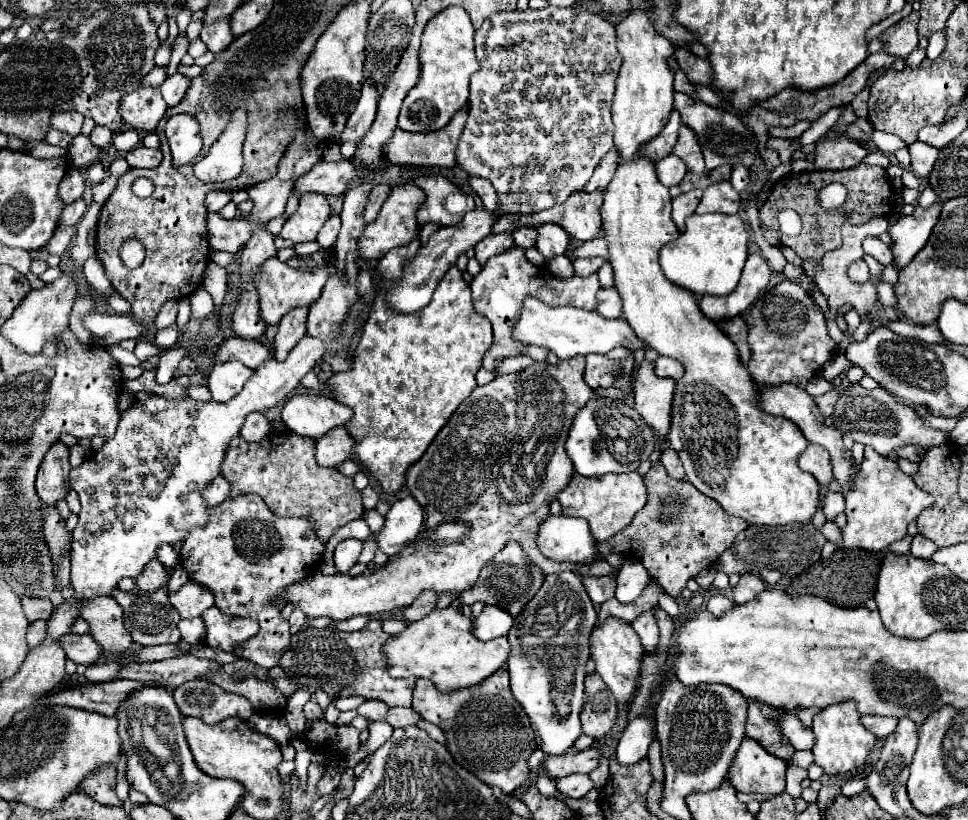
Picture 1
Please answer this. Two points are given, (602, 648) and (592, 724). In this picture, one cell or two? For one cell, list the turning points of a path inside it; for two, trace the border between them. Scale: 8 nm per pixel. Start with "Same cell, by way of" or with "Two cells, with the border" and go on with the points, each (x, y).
Two cells, with the border (596, 672), (603, 679), (603, 682), (605, 682), (605, 684), (607, 684), (607, 686), (611, 689), (611, 692), (617, 699), (618, 709), (620, 711)

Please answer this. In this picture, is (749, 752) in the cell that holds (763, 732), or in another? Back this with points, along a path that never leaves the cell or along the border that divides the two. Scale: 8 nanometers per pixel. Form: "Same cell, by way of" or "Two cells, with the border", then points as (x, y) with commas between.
Two cells, with the border (746, 737), (751, 740), (756, 740), (767, 752), (769, 752), (770, 755), (776, 756), (778, 759), (781, 760), (786, 760), (788, 763)

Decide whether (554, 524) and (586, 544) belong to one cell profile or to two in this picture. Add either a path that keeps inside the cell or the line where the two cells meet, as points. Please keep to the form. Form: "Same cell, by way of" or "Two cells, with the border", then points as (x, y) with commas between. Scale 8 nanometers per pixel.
Same cell, by way of (567, 538)

